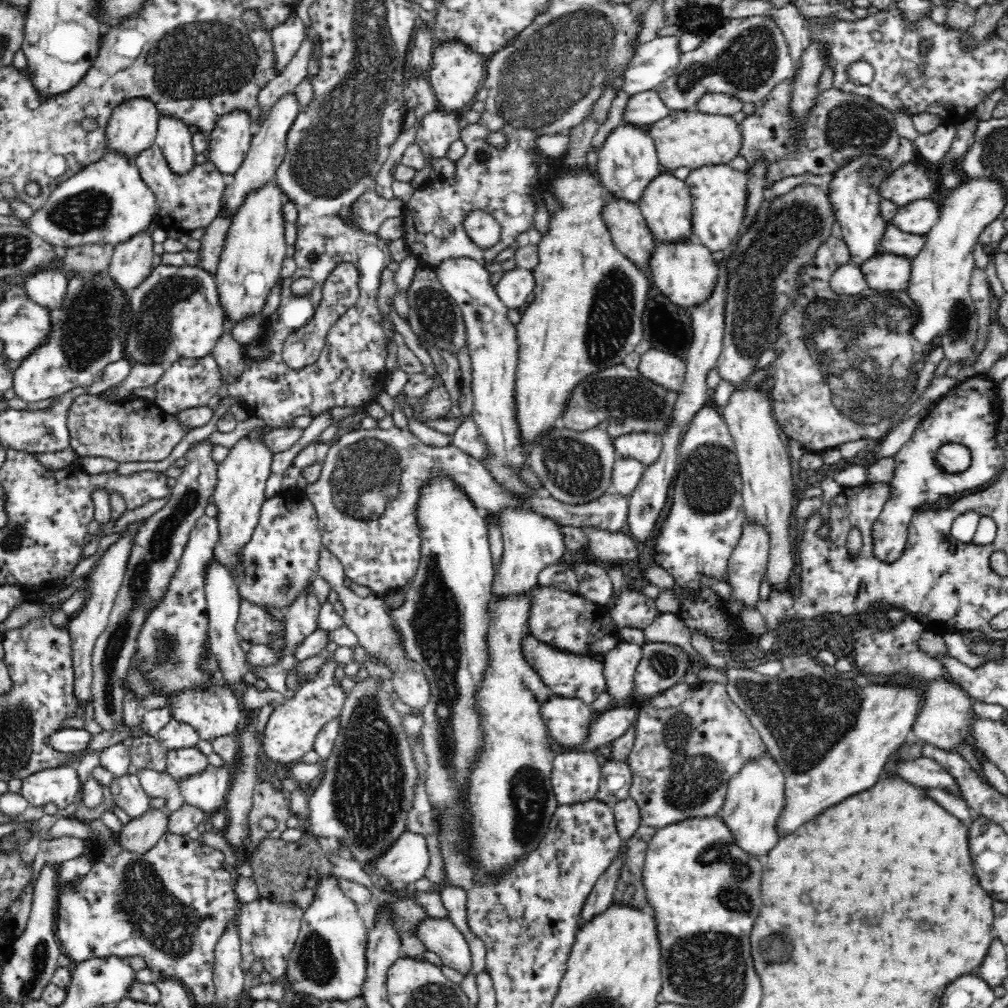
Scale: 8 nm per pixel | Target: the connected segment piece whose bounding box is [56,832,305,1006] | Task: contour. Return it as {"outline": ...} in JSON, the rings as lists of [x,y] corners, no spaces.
{"outline":[[[167,832],[156,846],[152,846],[152,848],[150,848],[148,852],[144,852],[144,854],[124,850],[120,847],[118,842],[111,845],[109,843],[104,843],[103,845],[99,845],[98,855],[99,861],[94,863],[91,866],[89,873],[84,875],[77,882],[77,889],[68,887],[61,879],[58,882],[59,892],[56,910],[56,938],[60,943],[61,949],[72,960],[72,963],[81,963],[90,959],[106,958],[110,956],[118,956],[124,959],[128,958],[128,956],[142,956],[144,962],[146,962],[147,968],[151,970],[156,978],[165,976],[166,978],[179,980],[185,986],[185,989],[192,994],[192,998],[194,998],[193,1002],[195,1004],[198,1004],[198,1006],[208,1006],[215,1000],[215,984],[213,983],[215,948],[220,936],[226,932],[226,928],[228,928],[232,922],[235,922],[235,924],[237,924],[237,933],[241,944],[241,969],[243,972],[248,972],[250,966],[252,966],[256,960],[262,960],[264,970],[269,972],[274,979],[282,978],[282,976],[286,975],[290,953],[296,944],[305,910],[302,909],[300,905],[296,905],[294,901],[279,903],[266,897],[258,897],[254,902],[240,903],[240,901],[236,900],[237,894],[235,893],[232,884],[232,877],[230,876],[230,873],[222,867],[222,863],[226,863],[224,855],[219,850],[202,843],[194,834],[172,835]]]}

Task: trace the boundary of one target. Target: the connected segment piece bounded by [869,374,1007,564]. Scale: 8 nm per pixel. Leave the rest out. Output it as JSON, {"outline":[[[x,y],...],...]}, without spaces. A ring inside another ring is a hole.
{"outline":[[[980,374],[959,381],[929,408],[929,413],[917,426],[908,444],[893,456],[896,466],[894,476],[888,482],[890,500],[884,504],[879,519],[869,530],[876,559],[890,564],[903,554],[909,524],[918,507],[930,506],[940,498],[968,490],[980,490],[980,486],[988,486],[997,478],[1007,458],[996,441],[1000,420],[1004,416],[996,386],[992,379]],[[942,444],[966,445],[971,452],[970,466],[958,474],[946,472],[936,460],[936,452]]]}

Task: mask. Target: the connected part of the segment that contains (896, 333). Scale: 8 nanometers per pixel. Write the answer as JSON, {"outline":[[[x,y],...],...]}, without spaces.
{"outline":[[[831,238],[829,241],[824,241],[823,245],[816,250],[814,260],[810,264],[806,264],[800,270],[798,276],[798,285],[800,290],[796,292],[794,304],[782,314],[780,318],[780,336],[778,340],[772,344],[772,349],[777,350],[778,358],[775,362],[769,364],[771,367],[769,374],[766,376],[770,388],[772,388],[772,406],[773,414],[777,419],[780,431],[784,439],[793,438],[794,442],[801,444],[803,448],[810,453],[819,452],[824,448],[836,448],[845,442],[854,442],[854,440],[876,439],[884,437],[896,424],[898,420],[905,414],[910,406],[924,394],[927,386],[934,377],[934,371],[938,368],[940,362],[944,361],[943,348],[938,344],[920,345],[914,341],[911,330],[918,322],[919,310],[915,306],[915,302],[909,297],[906,290],[879,292],[873,288],[867,287],[866,290],[852,296],[846,294],[836,294],[830,286],[830,277],[834,271],[840,266],[851,262],[851,256],[848,250],[848,245],[843,245],[841,241],[836,241]]]}

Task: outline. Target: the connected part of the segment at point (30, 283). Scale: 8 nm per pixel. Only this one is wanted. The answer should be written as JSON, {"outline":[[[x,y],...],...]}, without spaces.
{"outline":[[[58,262],[34,272],[24,280],[27,295],[46,309],[60,308],[66,296],[69,276]]]}

